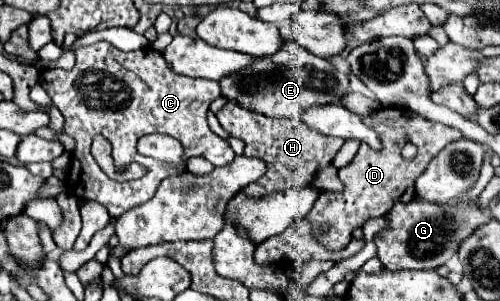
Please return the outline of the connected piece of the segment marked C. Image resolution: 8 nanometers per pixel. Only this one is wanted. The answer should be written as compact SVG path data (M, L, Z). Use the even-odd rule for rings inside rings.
M108 41L76 47L76 65L70 71L48 69L40 77L40 85L52 97L54 107L64 115L64 133L76 139L76 151L68 169L66 185L76 195L76 185L82 187L82 199L102 203L112 217L120 217L130 207L138 207L154 197L162 179L178 173L176 165L144 157L136 151L136 143L142 135L166 133L176 137L184 147L184 157L204 157L214 167L228 165L234 159L230 145L212 133L208 127L208 107L220 97L220 85L210 79L192 79L168 71L162 53L152 47L124 53ZM94 135L104 135L112 143L114 161L130 161L148 167L146 177L136 181L112 181L90 155L90 143Z

